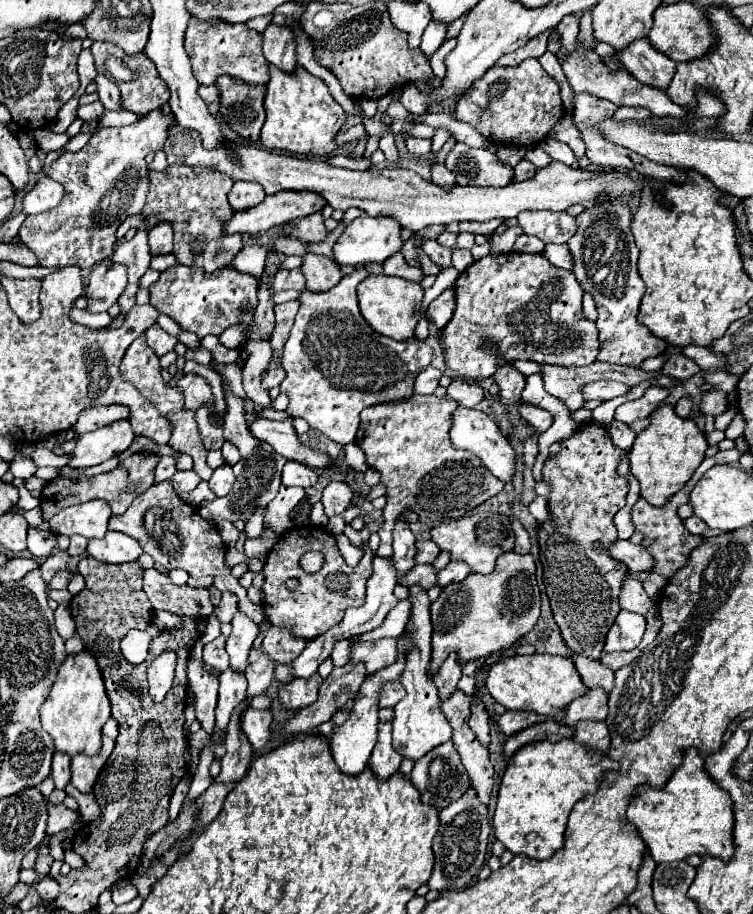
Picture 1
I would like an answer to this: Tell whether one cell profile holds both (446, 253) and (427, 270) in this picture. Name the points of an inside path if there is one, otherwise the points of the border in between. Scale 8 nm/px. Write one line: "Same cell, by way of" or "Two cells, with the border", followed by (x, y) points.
Two cells, with the border (422, 247), (424, 252), (427, 254), (427, 257), (429, 257), (429, 259), (432, 262), (434, 262), (435, 265), (438, 265), (441, 269)

